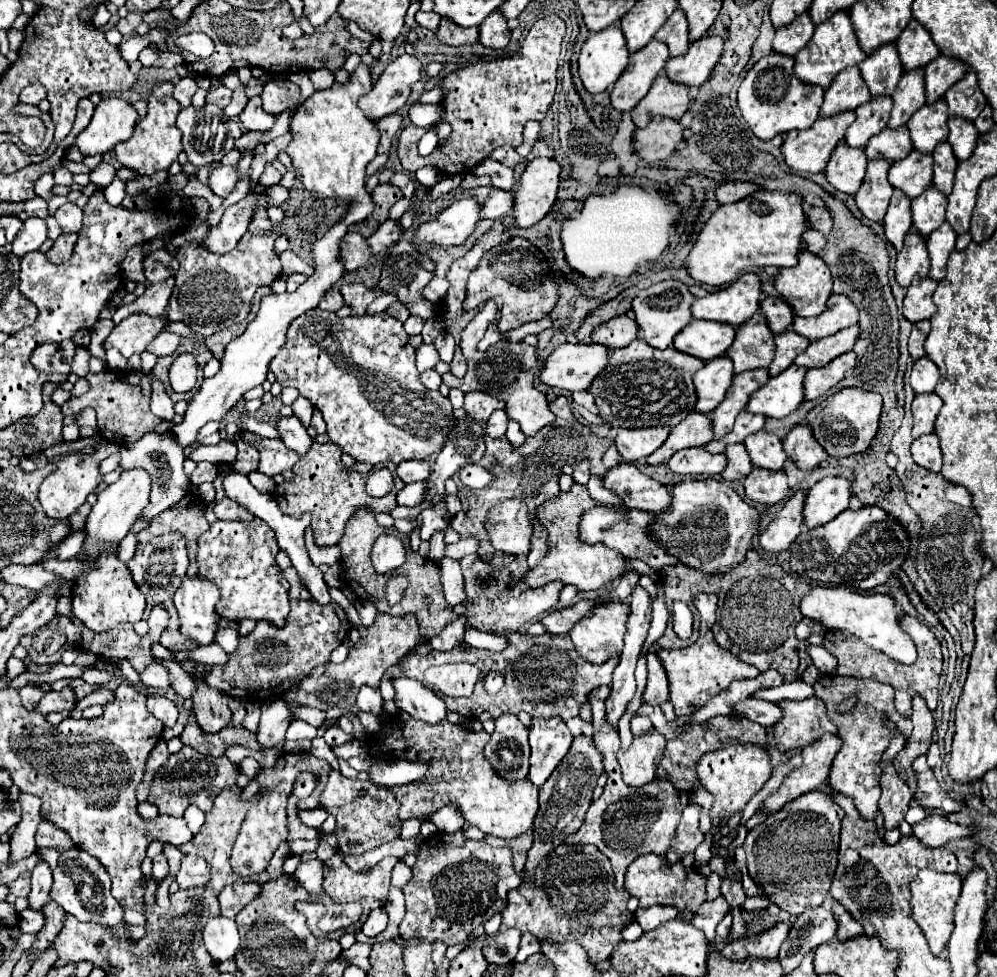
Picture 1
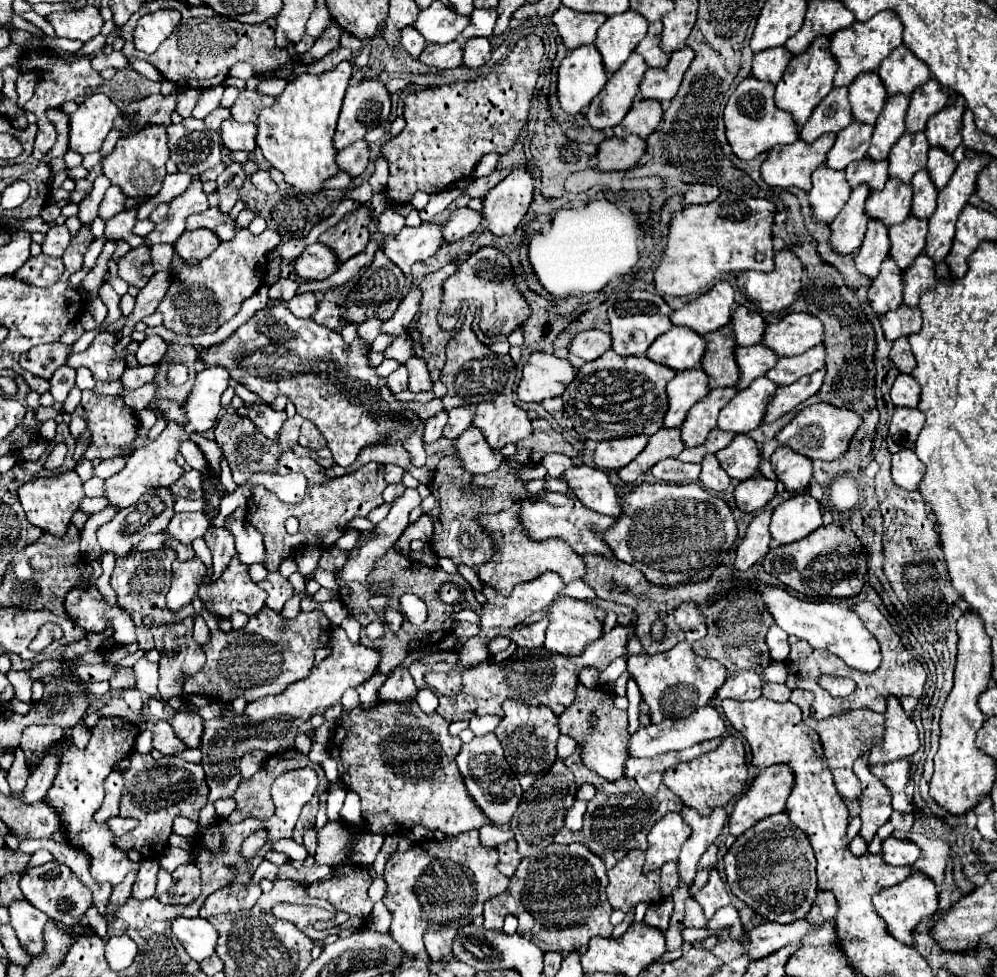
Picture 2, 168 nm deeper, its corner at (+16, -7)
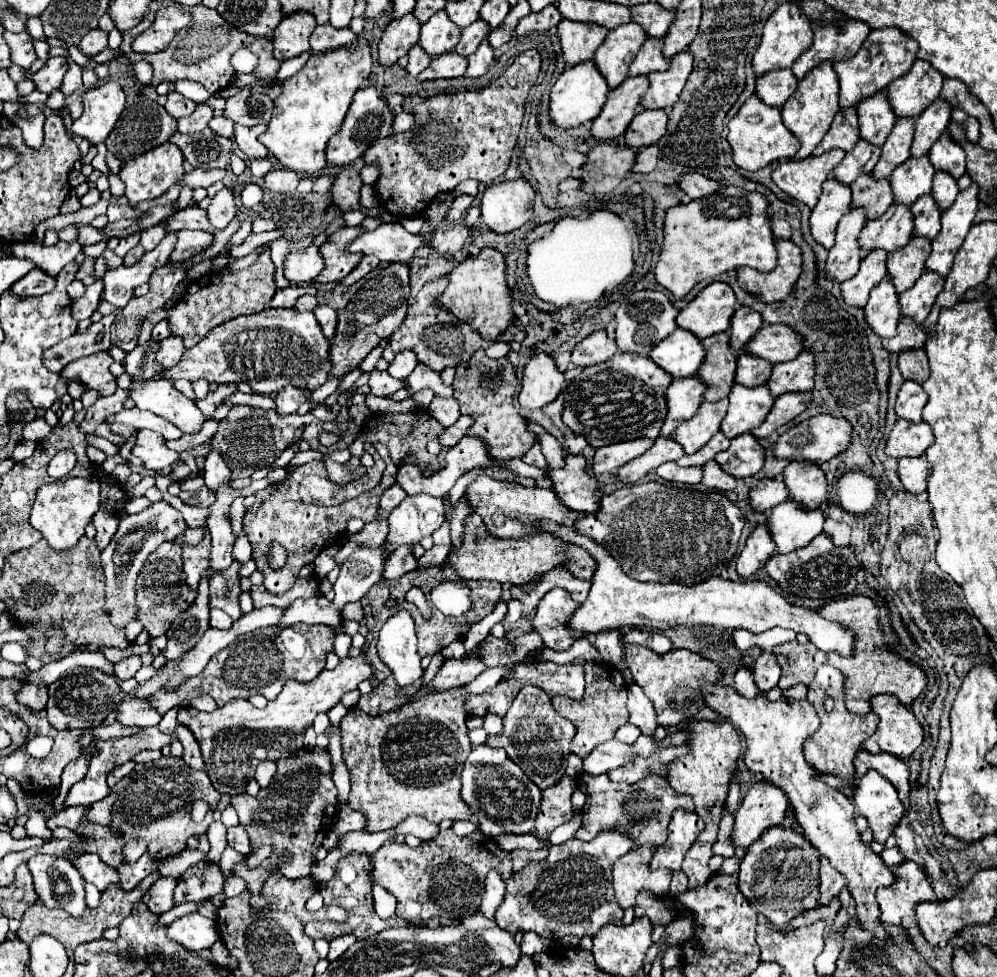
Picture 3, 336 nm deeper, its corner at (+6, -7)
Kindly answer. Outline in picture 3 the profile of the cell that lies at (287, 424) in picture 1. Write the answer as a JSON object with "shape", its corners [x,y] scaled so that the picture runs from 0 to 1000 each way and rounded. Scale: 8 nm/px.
{"shape":[[[283,397],[277,403],[277,422],[283,426],[295,424],[305,411],[307,411],[307,405],[301,397]]]}

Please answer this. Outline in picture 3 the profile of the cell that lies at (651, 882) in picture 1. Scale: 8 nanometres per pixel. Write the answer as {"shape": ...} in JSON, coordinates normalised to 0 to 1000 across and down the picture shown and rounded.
{"shape":[[[644,864],[622,876],[616,882],[616,913],[618,923],[624,929],[636,927],[636,919],[642,911],[654,911],[660,917],[666,917],[672,909],[674,893],[672,890],[652,890],[650,882],[656,876],[656,864]]]}

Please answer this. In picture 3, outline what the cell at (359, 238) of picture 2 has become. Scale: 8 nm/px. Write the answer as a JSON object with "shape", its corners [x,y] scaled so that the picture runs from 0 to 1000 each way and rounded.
{"shape":[[[343,233],[339,237],[335,237],[319,256],[323,258],[325,264],[325,276],[323,282],[319,282],[317,289],[327,291],[327,289],[339,289],[345,282],[351,280],[353,274],[357,274],[357,270],[361,268],[363,260],[347,260],[345,254],[347,250],[351,250],[359,240],[363,237],[363,233]]]}

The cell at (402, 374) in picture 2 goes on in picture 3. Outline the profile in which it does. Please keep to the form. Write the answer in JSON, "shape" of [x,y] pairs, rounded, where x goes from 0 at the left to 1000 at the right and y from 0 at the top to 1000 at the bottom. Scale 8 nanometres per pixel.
{"shape":[[[375,379],[369,387],[369,395],[375,405],[391,405],[397,399],[401,399],[403,393],[405,393],[403,389],[397,389],[389,381],[381,381],[381,379]]]}

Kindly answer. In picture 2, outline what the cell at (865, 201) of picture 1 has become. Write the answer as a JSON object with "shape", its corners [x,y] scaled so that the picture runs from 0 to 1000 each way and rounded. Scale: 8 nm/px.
{"shape":[[[863,188],[863,192],[855,194],[853,205],[847,209],[839,225],[832,229],[835,233],[835,254],[843,260],[855,260],[863,254],[871,221],[867,221],[867,207],[873,199],[871,188]]]}

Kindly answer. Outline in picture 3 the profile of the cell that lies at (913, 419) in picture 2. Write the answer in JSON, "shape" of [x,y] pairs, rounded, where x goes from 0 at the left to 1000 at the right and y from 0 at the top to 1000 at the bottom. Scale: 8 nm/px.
{"shape":[[[899,430],[891,452],[889,452],[889,467],[907,469],[907,467],[925,467],[929,459],[937,452],[937,444],[933,434],[923,432],[915,434],[909,430]]]}

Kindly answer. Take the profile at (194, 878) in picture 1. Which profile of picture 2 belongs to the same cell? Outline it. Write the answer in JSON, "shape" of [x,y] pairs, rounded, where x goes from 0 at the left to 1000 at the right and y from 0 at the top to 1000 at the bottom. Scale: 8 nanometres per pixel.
{"shape":[[[183,884],[173,893],[173,907],[158,921],[162,925],[193,925],[203,911],[201,888],[197,884]]]}

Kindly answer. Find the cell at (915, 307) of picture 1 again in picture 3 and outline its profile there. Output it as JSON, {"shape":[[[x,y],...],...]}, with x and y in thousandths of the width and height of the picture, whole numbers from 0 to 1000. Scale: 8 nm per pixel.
{"shape":[[[905,325],[905,330],[901,332],[901,342],[897,346],[885,348],[885,352],[893,362],[903,362],[913,356],[925,356],[927,344],[929,342],[919,330],[913,330],[913,325]]]}

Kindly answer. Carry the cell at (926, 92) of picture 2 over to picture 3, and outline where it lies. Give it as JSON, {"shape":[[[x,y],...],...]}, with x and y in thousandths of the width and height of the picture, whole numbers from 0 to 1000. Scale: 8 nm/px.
{"shape":[[[939,102],[921,119],[919,123],[919,135],[917,135],[917,147],[915,147],[915,160],[923,162],[929,160],[935,151],[935,147],[945,139],[949,133],[949,127],[953,123],[953,108],[947,102]]]}

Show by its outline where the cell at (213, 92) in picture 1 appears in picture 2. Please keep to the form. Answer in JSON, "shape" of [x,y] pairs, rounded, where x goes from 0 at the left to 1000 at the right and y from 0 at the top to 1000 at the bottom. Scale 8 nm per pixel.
{"shape":[[[185,90],[185,94],[179,98],[179,106],[177,106],[177,115],[183,119],[183,121],[189,121],[193,119],[193,113],[197,108],[197,104],[201,102],[203,98],[203,92],[195,92],[195,90]]]}

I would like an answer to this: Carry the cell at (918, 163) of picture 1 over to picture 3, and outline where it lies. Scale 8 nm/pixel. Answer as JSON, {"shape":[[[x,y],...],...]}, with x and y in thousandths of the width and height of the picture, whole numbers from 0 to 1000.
{"shape":[[[895,209],[889,219],[867,229],[861,242],[861,250],[867,260],[875,256],[899,258],[901,254],[907,254],[909,248],[915,244],[915,233],[917,227],[913,213],[905,209]]]}

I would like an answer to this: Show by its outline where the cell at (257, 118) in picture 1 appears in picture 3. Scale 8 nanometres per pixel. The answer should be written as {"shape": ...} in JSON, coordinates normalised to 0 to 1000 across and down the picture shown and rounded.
{"shape":[[[259,127],[259,129],[255,129],[255,131],[247,131],[247,129],[235,129],[235,143],[237,143],[237,147],[239,147],[239,151],[249,160],[249,162],[267,162],[269,160],[269,156],[267,156],[267,151],[259,145],[259,139],[267,133],[267,129],[265,127]]]}

